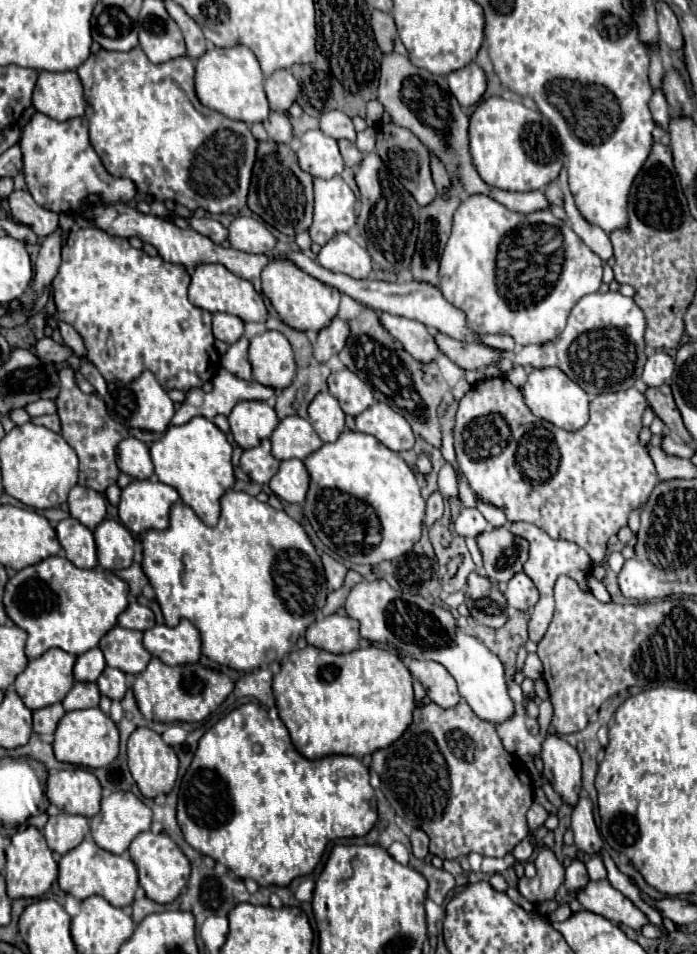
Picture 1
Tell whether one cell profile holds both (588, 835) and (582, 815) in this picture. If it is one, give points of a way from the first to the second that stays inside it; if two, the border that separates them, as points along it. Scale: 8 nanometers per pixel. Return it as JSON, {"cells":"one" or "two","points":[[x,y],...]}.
{"cells":"one","points":[[587,825]]}

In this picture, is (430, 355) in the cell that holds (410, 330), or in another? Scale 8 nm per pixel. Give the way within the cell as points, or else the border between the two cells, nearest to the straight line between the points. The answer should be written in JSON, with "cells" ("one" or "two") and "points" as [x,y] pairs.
{"cells":"one","points":[[420,343]]}

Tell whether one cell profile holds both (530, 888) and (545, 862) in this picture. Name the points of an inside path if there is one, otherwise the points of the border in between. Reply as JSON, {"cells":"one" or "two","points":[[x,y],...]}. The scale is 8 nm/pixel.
{"cells":"one","points":[[535,890],[542,893]]}

